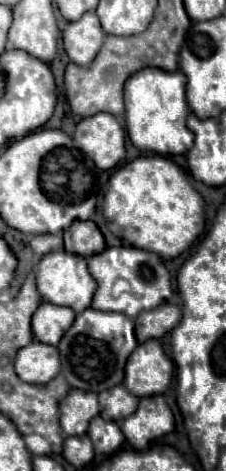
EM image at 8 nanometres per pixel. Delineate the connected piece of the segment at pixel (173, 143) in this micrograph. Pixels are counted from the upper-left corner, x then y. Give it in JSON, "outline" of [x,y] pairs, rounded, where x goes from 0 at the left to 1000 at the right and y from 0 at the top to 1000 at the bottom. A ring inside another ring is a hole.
{"outline":[[[637,142],[584,155],[549,180],[549,223],[558,223],[558,278],[593,312],[619,321],[681,321],[699,329],[805,329],[850,304],[858,287],[823,270],[823,248],[841,240],[814,202],[814,155],[726,151],[699,142]]]}

